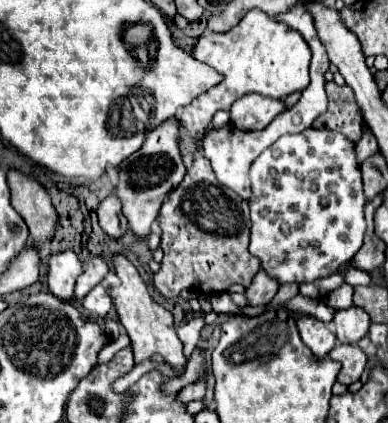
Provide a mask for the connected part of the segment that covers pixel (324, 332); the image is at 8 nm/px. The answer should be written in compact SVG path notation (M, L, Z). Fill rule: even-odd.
M302 315L296 321L296 325L298 325L298 331L300 331L302 341L310 347L310 351L316 357L326 357L328 351L334 349L336 335L320 319L310 317L310 315Z

